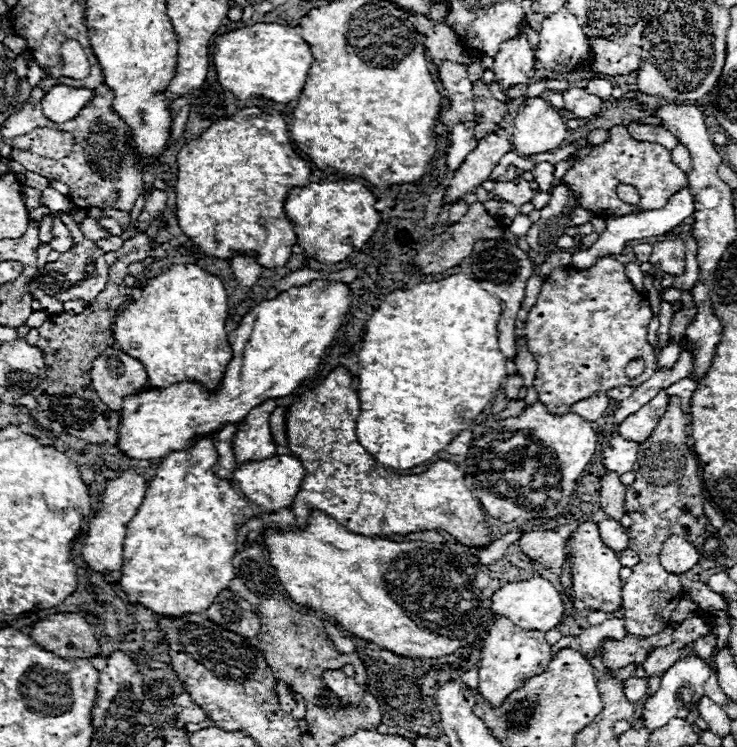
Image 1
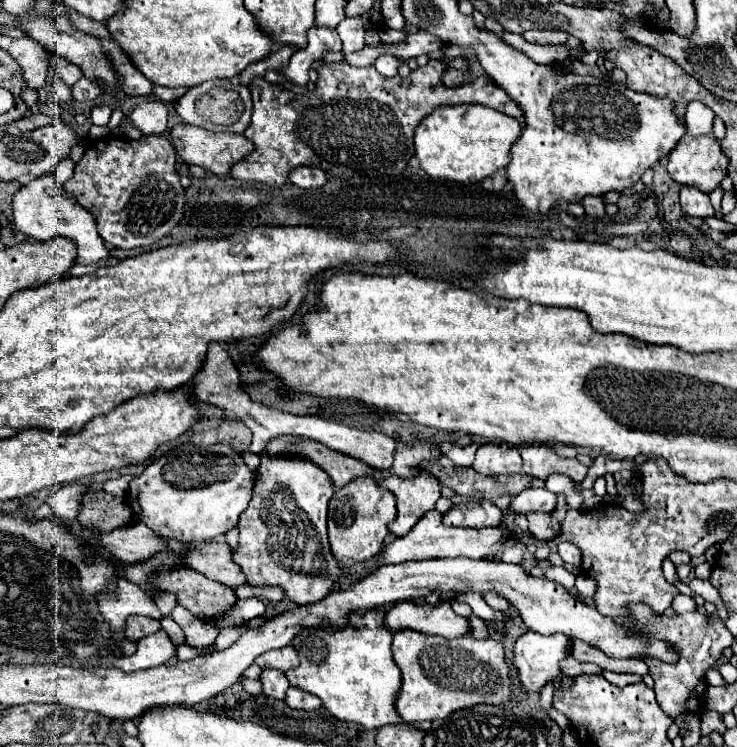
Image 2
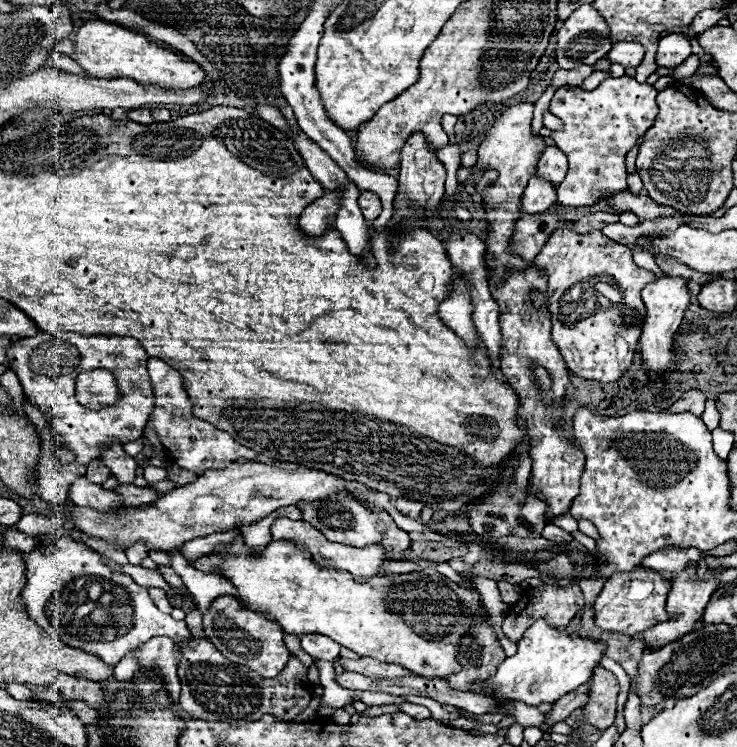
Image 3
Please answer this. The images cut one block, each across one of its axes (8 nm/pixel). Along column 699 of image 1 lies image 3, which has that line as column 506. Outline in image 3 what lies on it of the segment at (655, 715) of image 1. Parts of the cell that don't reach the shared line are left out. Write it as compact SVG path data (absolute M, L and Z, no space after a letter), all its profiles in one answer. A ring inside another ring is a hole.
M538 620L518 640L518 652L500 662L496 674L480 682L480 686L486 688L484 696L496 696L496 700L516 700L530 706L544 702L552 704L564 694L586 684L592 678L592 670L598 666L602 654L602 644L582 638L568 638L564 630L550 628L544 620Z

